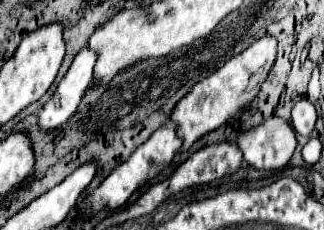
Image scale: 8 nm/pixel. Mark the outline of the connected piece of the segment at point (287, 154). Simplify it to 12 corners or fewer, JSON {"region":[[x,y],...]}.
{"region":[[276,114],[238,130],[244,160],[284,168],[296,144],[292,122]]}

